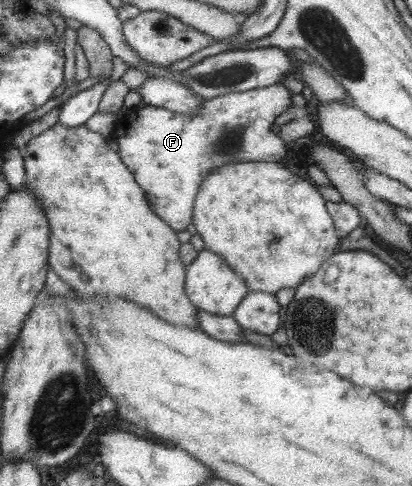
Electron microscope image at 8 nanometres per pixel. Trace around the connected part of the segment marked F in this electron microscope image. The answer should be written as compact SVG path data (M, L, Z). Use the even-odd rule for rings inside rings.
M276 83L270 86L265 86L264 88L250 89L242 92L233 92L228 94L223 94L211 99L203 99L201 102L201 108L195 113L183 113L174 112L171 110L166 110L163 108L158 108L155 106L139 106L135 108L132 113L127 117L122 118L122 136L116 138L118 144L118 154L119 158L122 158L122 162L128 167L129 170L134 170L133 178L138 178L138 186L142 186L142 190L146 190L146 194L150 194L150 206L154 206L154 210L158 210L158 214L162 214L162 218L166 218L166 222L170 222L170 228L177 231L185 230L186 226L190 224L193 220L193 204L196 200L196 192L198 192L198 186L200 186L202 180L205 180L206 176L210 174L214 169L219 166L229 165L230 163L238 162L268 162L268 161L278 161L279 158L282 159L286 155L286 148L284 148L284 141L276 136L276 132L272 134L270 132L270 126L274 122L274 118L278 114L287 114L286 108L290 106L290 92L284 88L280 83Z

